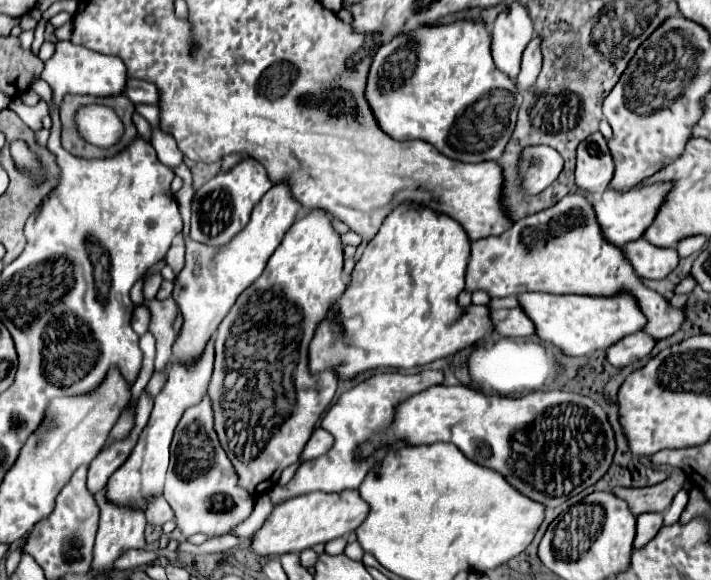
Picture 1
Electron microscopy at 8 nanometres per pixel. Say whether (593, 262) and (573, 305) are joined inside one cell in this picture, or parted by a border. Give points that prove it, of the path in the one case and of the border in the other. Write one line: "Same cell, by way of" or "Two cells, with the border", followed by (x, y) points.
Two cells, with the border (536, 292), (544, 292), (558, 295), (578, 294), (581, 296), (596, 296), (605, 298), (610, 298), (613, 296), (617, 297), (620, 293), (623, 292)

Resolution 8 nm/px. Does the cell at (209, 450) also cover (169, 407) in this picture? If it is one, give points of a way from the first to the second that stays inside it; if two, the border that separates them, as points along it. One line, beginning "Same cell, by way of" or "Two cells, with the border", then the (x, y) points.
Two cells, with the border (162, 495), (166, 473), (170, 464), (170, 445), (175, 428), (185, 410), (192, 405), (198, 404), (198, 401), (208, 393)

